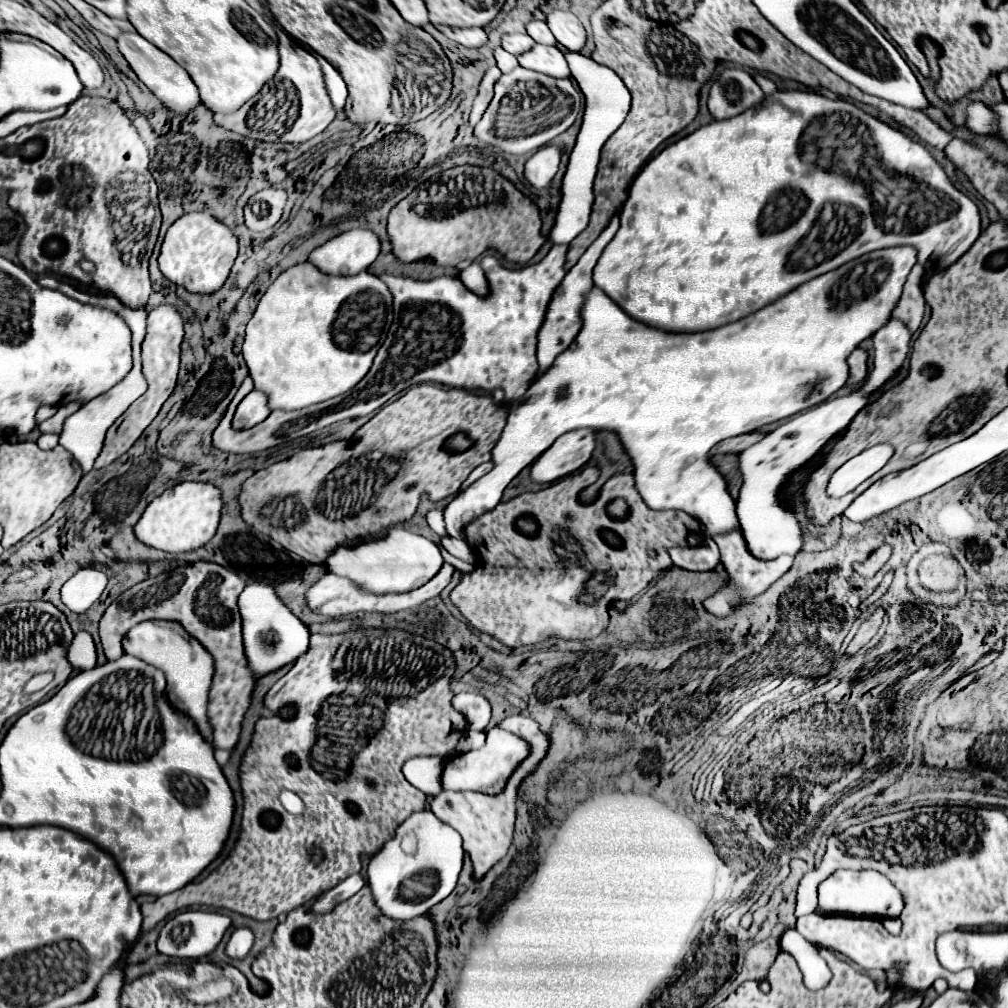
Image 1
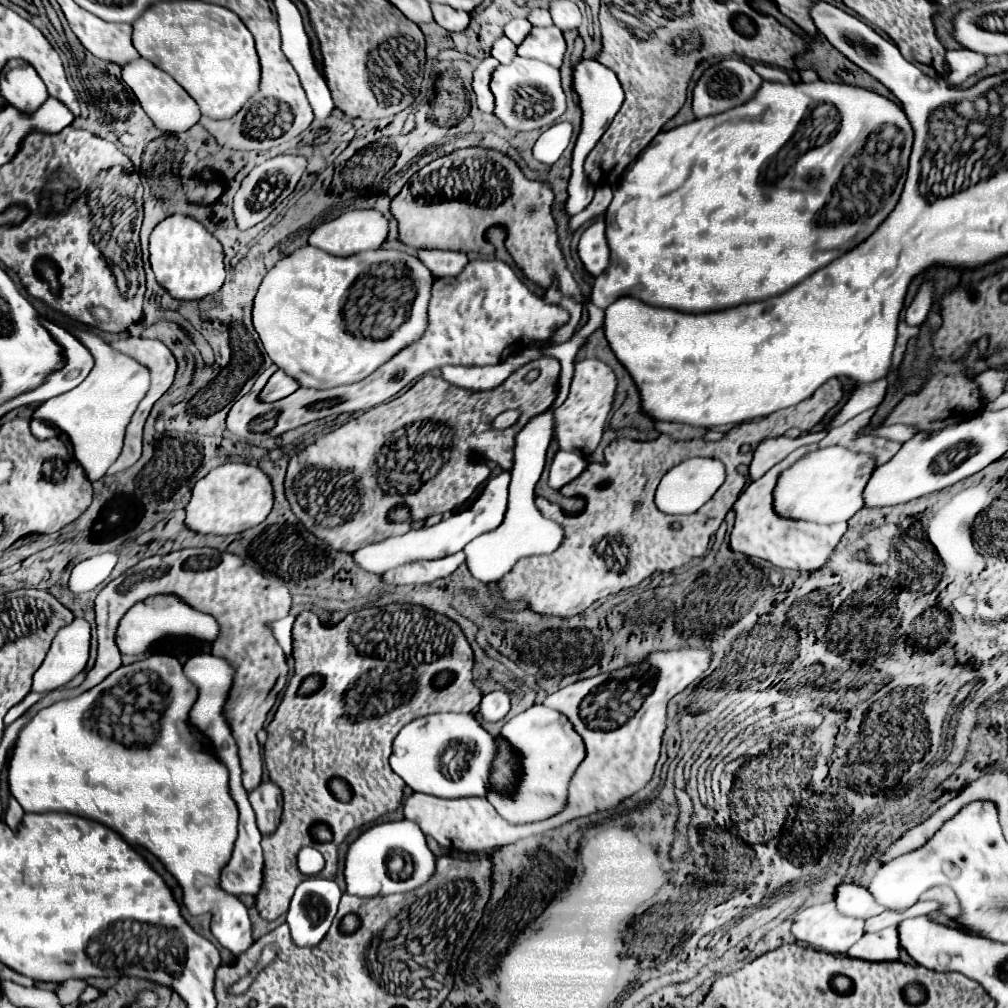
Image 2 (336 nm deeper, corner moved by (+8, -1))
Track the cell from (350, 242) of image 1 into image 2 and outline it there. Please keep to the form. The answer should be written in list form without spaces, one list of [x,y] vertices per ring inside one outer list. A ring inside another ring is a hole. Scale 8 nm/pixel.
[[[350,210],[338,216],[332,222],[320,224],[312,234],[310,234],[310,246],[316,246],[332,256],[352,256],[364,250],[376,250],[382,246],[382,242],[388,236],[388,220],[378,214],[376,210]]]

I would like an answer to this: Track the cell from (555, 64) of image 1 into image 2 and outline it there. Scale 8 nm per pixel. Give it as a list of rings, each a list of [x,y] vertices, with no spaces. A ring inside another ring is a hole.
[[[556,26],[532,28],[526,40],[518,46],[518,56],[542,60],[554,68],[562,66],[564,52],[566,52],[566,42]]]

